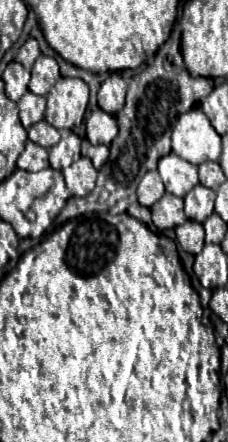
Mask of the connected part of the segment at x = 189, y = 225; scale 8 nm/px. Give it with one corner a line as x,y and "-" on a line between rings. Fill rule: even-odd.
186,221
184,225
178,225
176,229
176,241
178,241
178,247
186,253
200,253
206,245
204,241
204,227
202,223
198,221

